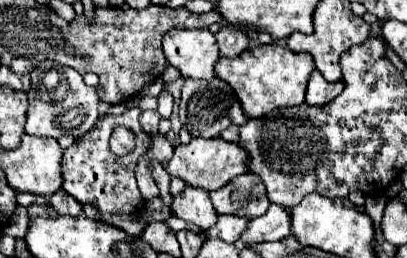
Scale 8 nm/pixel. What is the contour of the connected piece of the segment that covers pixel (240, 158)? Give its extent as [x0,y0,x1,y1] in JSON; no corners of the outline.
[162,139,246,191]

